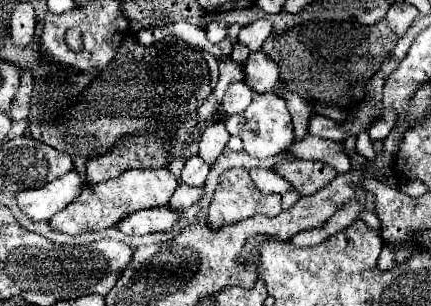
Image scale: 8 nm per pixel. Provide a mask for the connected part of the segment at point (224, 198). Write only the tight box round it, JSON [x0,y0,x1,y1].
[209,169,281,229]

